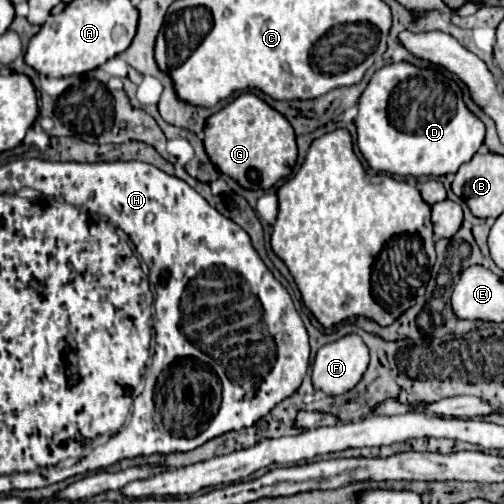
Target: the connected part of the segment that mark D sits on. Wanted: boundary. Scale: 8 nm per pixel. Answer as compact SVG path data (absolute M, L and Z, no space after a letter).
M397 62L377 70L359 98L357 146L375 172L445 176L469 162L485 140L485 124L465 106L461 86L441 70Z

